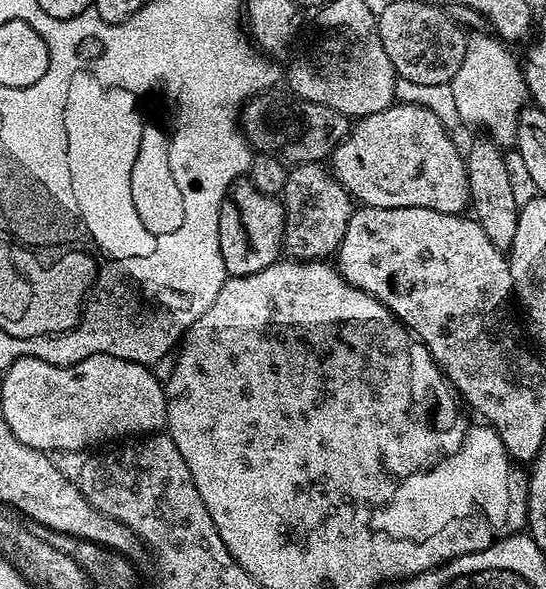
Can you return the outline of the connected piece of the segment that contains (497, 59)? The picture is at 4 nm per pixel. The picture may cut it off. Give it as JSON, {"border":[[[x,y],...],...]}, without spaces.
{"border":[[[472,32],[467,38],[463,63],[449,84],[462,121],[475,129],[483,126],[483,131],[501,147],[514,144],[517,119],[529,101],[522,64],[508,49],[502,40],[492,34]]]}

